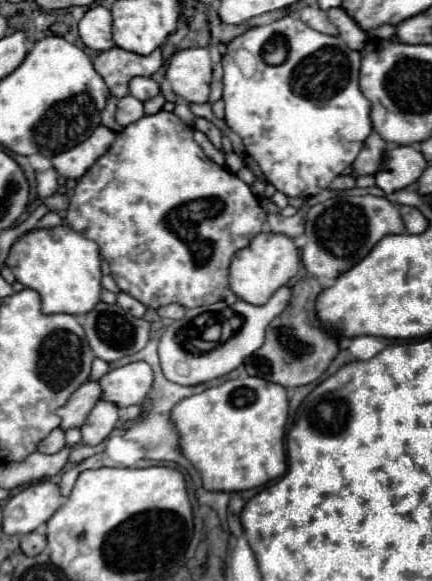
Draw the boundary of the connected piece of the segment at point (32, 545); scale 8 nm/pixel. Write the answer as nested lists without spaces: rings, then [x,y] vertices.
[[[33,531],[31,535],[21,537],[21,551],[29,557],[39,555],[45,547],[47,547],[47,539],[45,539],[43,531]]]

